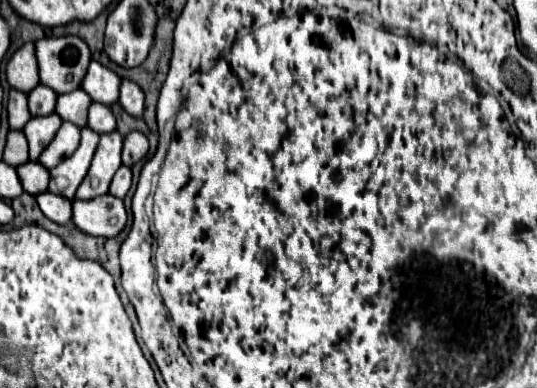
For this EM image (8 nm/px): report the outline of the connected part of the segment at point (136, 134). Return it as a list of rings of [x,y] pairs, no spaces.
[[[132,131],[124,137],[124,147],[122,147],[122,165],[132,167],[140,159],[144,159],[148,153],[148,139],[140,131]]]

